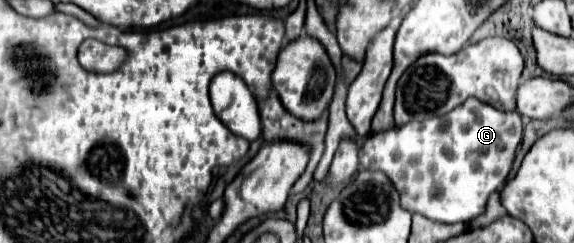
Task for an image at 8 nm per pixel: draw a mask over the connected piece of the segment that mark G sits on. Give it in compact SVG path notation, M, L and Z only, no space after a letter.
M469 98L465 104L461 104L459 108L451 110L449 114L445 114L443 118L429 118L429 120L423 120L423 122L409 122L407 126L395 126L391 130L385 130L385 132L379 132L379 134L371 134L367 136L367 140L363 142L361 150L359 150L359 164L361 168L371 168L371 170L383 170L393 182L395 182L395 188L399 190L401 194L401 202L403 202L403 208L411 210L411 212L419 212L423 216L427 216L429 220L435 220L435 222L447 222L447 224L455 224L455 222L469 222L471 218L479 216L485 212L485 206L487 206L487 198L495 192L495 190L501 190L503 184L505 184L505 178L509 176L509 170L513 166L513 160L515 160L515 152L521 144L521 134L523 134L523 124L521 124L521 116L517 112L499 112L495 110L493 106L489 104L483 104L479 102L477 98Z

